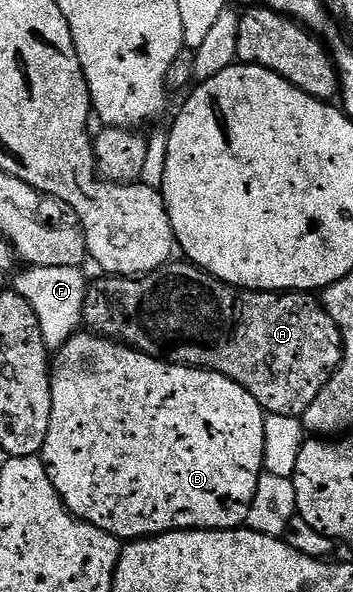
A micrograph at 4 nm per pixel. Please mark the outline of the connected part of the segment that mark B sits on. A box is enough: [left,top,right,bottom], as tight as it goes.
[40,332,267,540]

